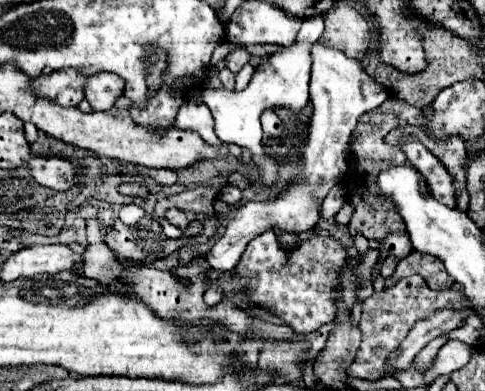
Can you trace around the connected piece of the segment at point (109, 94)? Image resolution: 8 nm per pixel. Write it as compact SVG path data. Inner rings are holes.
M100 72L88 78L84 92L94 110L110 110L114 102L124 94L122 88L124 84L120 76L114 76L110 72Z

